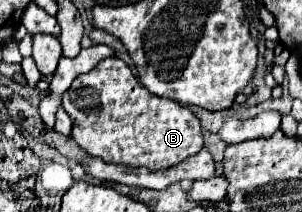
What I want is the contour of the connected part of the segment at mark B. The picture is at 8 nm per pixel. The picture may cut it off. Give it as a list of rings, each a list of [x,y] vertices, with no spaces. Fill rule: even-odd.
[[[115,57],[115,59],[103,59],[103,61],[99,61],[99,65],[97,65],[97,67],[95,67],[95,69],[91,69],[91,71],[89,71],[89,73],[85,73],[85,75],[81,75],[81,77],[79,77],[79,79],[77,79],[77,85],[75,85],[75,87],[71,87],[71,97],[69,97],[69,91],[67,91],[67,93],[65,93],[65,97],[63,97],[63,109],[65,109],[65,111],[67,111],[67,115],[69,115],[69,117],[71,117],[71,119],[73,119],[73,131],[71,131],[71,137],[73,137],[73,139],[75,139],[75,141],[77,141],[77,145],[79,145],[79,147],[81,147],[81,149],[83,149],[83,151],[85,151],[85,153],[89,153],[89,155],[93,155],[93,157],[99,157],[99,159],[103,159],[103,161],[105,161],[105,163],[117,163],[117,165],[125,165],[125,167],[147,167],[147,169],[149,169],[149,171],[163,171],[163,169],[169,169],[169,167],[173,167],[173,165],[177,165],[177,163],[181,163],[181,161],[185,161],[185,159],[187,159],[187,157],[191,157],[191,155],[195,155],[195,153],[199,153],[199,151],[201,151],[201,149],[203,149],[203,135],[201,135],[201,123],[199,123],[199,119],[197,119],[197,115],[195,115],[195,113],[193,113],[193,111],[191,111],[191,109],[189,109],[189,107],[183,107],[183,105],[179,105],[179,103],[177,103],[177,101],[169,101],[169,99],[165,99],[165,97],[157,97],[157,95],[153,95],[153,93],[151,93],[151,91],[149,91],[149,89],[145,89],[145,87],[143,87],[143,85],[141,85],[141,83],[139,83],[139,81],[137,81],[137,77],[135,77],[135,75],[133,75],[133,73],[131,73],[131,69],[129,69],[129,67],[127,67],[127,63],[123,63],[123,61],[121,61],[121,59],[119,59],[119,57]],[[75,89],[77,89],[77,91],[81,91],[81,95],[83,95],[83,99],[71,99],[71,97],[73,97],[73,91],[75,91]]]

